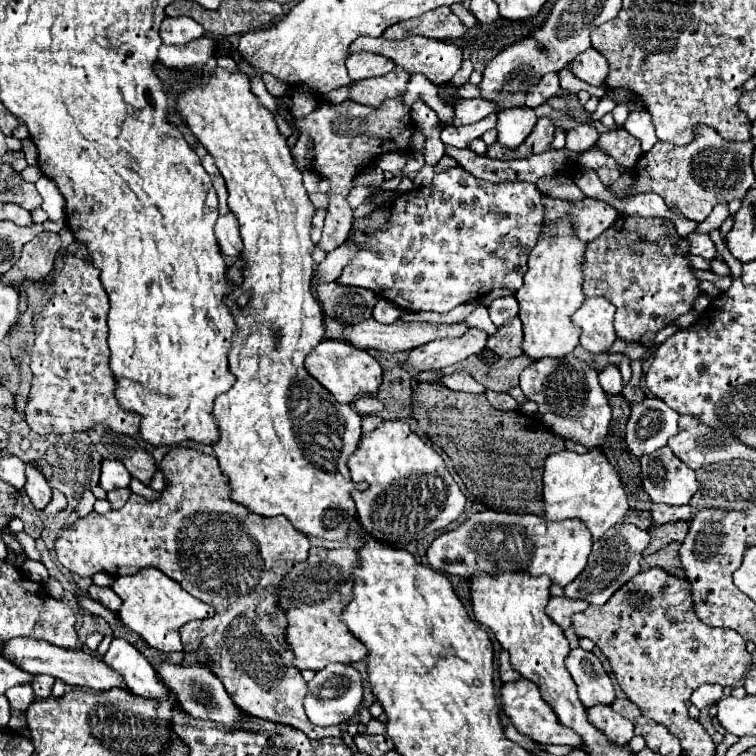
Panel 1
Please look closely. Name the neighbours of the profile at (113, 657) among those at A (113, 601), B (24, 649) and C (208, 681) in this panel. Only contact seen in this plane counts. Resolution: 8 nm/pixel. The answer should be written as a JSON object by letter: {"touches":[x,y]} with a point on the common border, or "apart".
{"A":"apart","B":{"touches":[115,671]},"C":{"touches":[161,680]}}

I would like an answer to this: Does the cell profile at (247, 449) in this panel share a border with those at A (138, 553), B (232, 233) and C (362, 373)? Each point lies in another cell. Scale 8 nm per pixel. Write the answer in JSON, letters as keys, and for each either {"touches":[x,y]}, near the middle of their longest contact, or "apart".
{"A":{"touches":[249,508]},"B":{"touches":[238,230]},"C":{"touches":[318,380]}}

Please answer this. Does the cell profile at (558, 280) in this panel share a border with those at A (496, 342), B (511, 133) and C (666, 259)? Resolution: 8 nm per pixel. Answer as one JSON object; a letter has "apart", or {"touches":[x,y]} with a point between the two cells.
{"A":{"touches":[522,332]},"B":"apart","C":{"touches":[583,270]}}

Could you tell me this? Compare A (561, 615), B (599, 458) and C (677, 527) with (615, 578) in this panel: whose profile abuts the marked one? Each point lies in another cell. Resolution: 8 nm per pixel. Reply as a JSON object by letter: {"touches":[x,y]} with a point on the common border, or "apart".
{"A":{"touches":[577,598]},"B":{"touches":[608,529]},"C":{"touches":[648,543]}}

